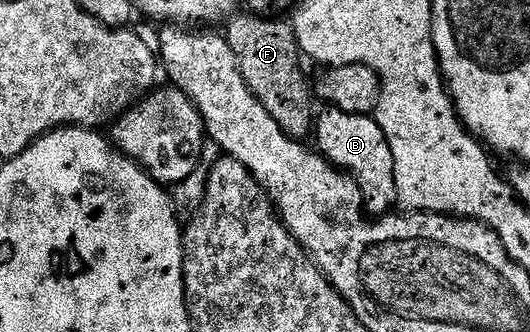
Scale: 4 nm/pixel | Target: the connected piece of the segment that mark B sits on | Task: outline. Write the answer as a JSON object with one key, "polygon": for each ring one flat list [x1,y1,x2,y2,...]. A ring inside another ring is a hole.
{"polygon":[[328,106,313,123,314,146,319,154,327,158,340,171,346,171,359,187,363,198,363,209,368,216,382,217,396,206,397,177,393,149,381,129,381,125,370,114,342,112,336,106]]}

